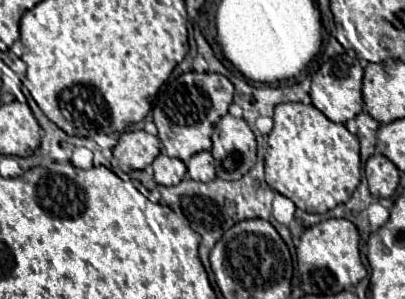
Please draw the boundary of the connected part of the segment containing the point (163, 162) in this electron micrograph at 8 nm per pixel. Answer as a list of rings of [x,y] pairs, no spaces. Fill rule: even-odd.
[[[160,153],[154,159],[152,169],[154,169],[154,179],[158,185],[178,185],[186,175],[186,165],[180,159],[172,159],[164,153]]]

